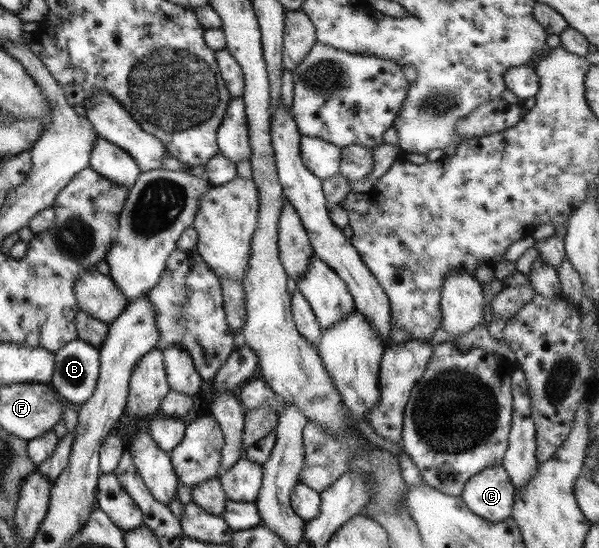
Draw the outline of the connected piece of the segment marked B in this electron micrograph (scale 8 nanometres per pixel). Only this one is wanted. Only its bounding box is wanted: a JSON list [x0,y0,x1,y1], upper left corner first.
[49,338,98,407]

